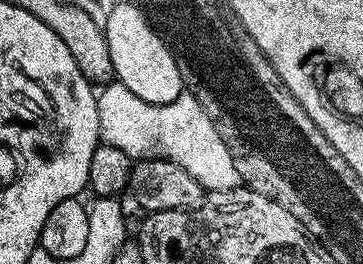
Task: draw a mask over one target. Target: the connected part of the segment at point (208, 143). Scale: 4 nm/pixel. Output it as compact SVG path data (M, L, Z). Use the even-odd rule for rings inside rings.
M112 81L104 85L98 93L96 108L99 112L99 140L106 146L120 148L134 160L152 155L158 150L169 161L179 164L189 172L195 180L200 182L204 191L229 191L239 186L242 181L235 169L235 162L231 159L230 150L219 136L214 122L204 112L202 105L191 92L184 92L173 102L165 105L146 103L139 96L135 96L123 83Z

